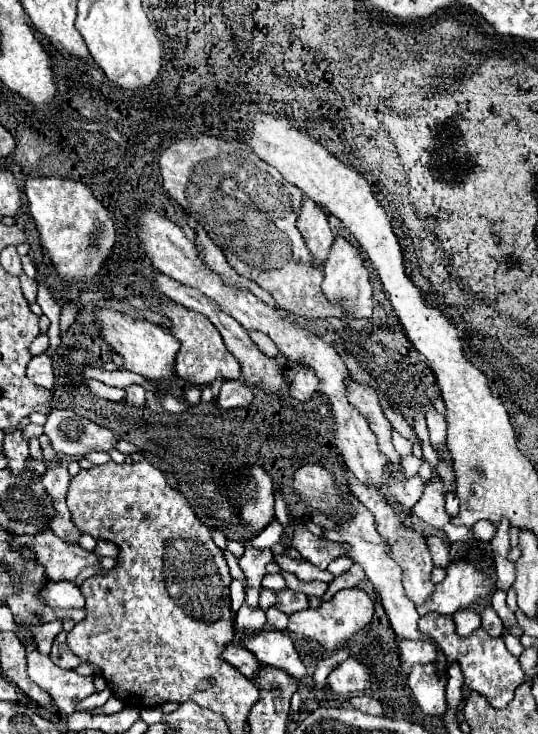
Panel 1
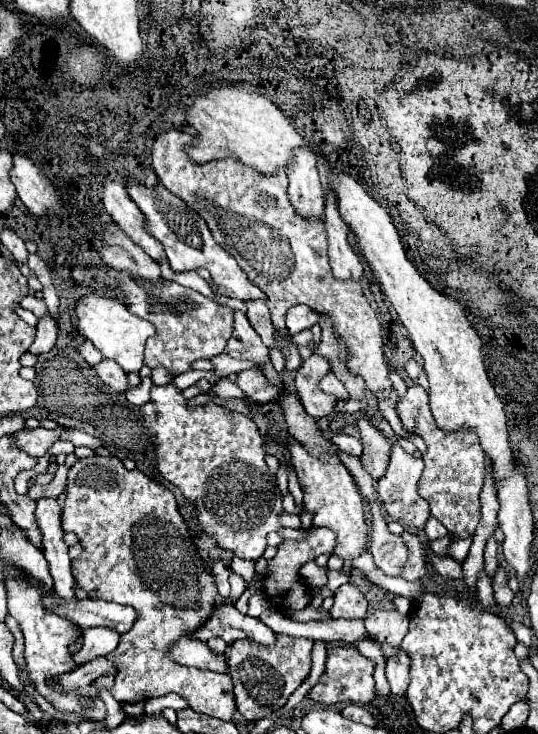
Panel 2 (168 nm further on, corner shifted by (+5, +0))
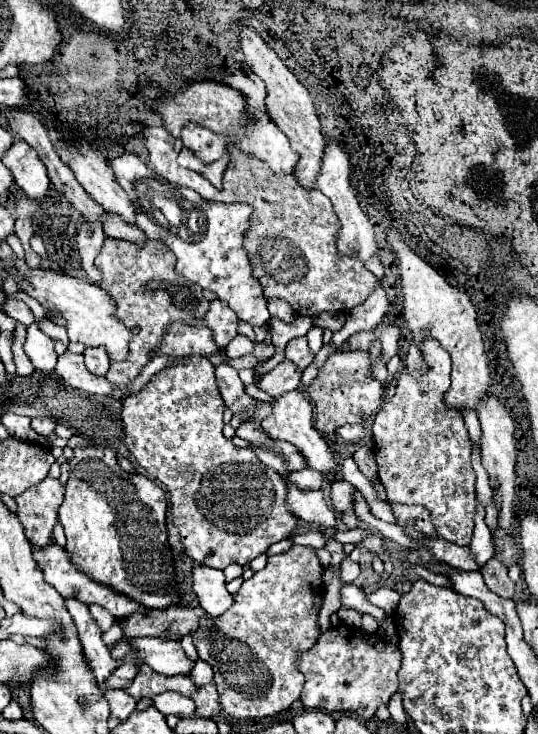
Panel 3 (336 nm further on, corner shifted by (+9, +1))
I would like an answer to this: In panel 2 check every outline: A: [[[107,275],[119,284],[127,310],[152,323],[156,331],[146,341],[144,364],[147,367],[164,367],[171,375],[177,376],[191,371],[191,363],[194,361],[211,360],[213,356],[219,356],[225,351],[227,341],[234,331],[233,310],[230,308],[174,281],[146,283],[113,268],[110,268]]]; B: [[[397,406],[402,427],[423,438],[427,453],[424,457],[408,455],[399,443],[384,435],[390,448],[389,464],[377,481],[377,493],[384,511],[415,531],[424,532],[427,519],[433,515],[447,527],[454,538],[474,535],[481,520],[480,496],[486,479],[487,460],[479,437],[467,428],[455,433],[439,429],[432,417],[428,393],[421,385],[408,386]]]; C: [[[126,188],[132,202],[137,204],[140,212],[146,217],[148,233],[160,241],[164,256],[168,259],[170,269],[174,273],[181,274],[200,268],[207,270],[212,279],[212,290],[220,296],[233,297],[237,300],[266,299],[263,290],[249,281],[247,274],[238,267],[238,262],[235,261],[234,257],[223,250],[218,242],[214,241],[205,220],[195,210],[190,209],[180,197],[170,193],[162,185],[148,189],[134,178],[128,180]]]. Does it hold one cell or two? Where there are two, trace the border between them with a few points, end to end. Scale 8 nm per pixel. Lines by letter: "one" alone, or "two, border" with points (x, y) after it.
A: one
B: two, border (423, 457), (423, 468), (418, 481), (418, 493), (427, 503), (430, 514)
C: one

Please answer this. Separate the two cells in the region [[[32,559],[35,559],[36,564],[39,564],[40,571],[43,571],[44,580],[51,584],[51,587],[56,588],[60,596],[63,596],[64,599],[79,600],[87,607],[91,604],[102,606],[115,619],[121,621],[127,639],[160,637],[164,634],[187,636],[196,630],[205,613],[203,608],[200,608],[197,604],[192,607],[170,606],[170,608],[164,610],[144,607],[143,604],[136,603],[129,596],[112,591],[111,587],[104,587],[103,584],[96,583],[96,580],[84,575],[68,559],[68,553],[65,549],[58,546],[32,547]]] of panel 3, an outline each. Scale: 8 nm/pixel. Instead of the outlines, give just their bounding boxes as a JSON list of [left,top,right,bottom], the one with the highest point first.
[[32,546,150,620],[120,604,205,639]]

